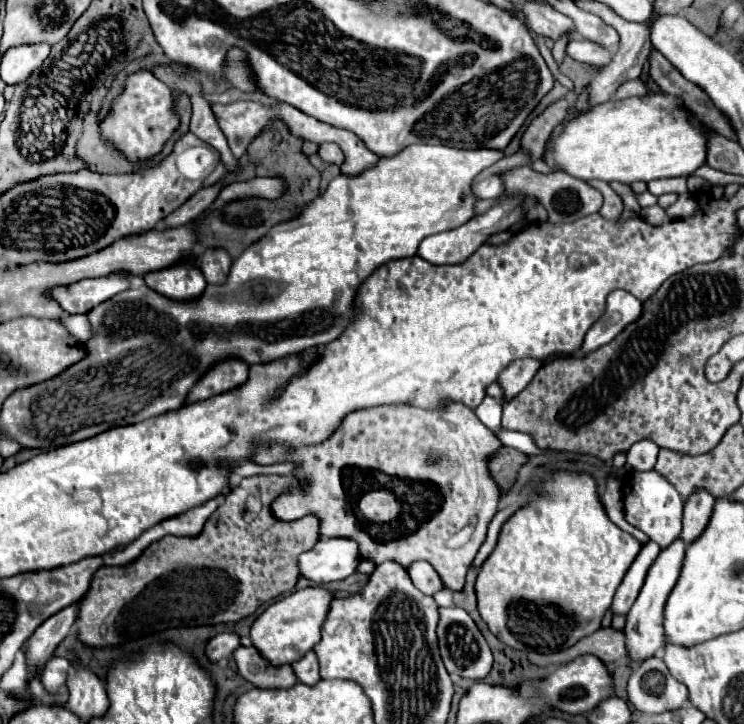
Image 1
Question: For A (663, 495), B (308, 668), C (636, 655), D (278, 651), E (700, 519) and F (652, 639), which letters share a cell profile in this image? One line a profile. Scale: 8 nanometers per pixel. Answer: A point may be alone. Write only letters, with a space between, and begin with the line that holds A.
A
B
C F
D
E

